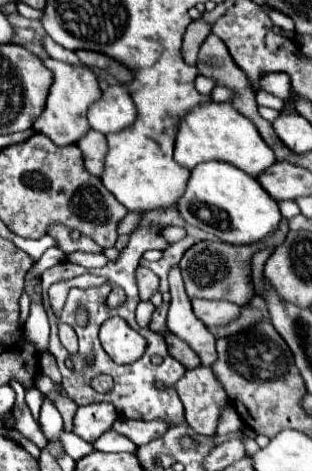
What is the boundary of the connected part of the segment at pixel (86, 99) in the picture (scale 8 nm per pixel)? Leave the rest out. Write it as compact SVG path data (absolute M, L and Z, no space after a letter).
M50 57L44 59L44 65L54 73L54 83L50 87L46 109L34 121L34 131L48 135L52 139L52 143L58 145L58 147L76 145L86 135L86 131L90 131L90 123L88 123L88 117L86 117L90 105L94 101L98 101L98 97L102 95L98 79L86 67L72 67L68 63L62 63L62 61L56 61L56 59L50 59Z

